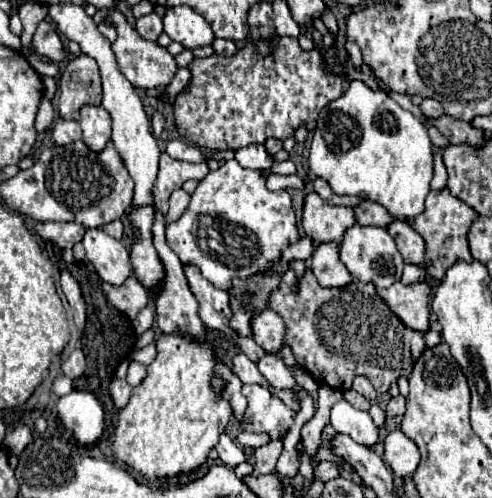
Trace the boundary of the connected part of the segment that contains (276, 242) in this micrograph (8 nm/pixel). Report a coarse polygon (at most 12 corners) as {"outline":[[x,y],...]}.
{"outline":[[230,159],[166,227],[180,261],[228,291],[288,269],[290,195]]}

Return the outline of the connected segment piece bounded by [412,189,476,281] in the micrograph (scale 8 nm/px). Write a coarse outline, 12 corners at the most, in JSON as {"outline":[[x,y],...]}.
{"outline":[[448,189],[430,191],[412,227],[426,241],[424,271],[472,261],[476,211]]}

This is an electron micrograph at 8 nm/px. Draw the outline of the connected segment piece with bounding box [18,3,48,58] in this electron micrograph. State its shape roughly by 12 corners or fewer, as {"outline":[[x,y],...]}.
{"outline":[[26,3],[18,17],[24,25],[20,35],[21,53],[27,58],[32,37],[46,19],[46,5]]}

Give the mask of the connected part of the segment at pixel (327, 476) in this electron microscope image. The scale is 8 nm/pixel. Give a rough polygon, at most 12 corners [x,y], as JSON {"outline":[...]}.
{"outline":[[322,461],[316,475],[332,481],[340,475],[338,463]]}

